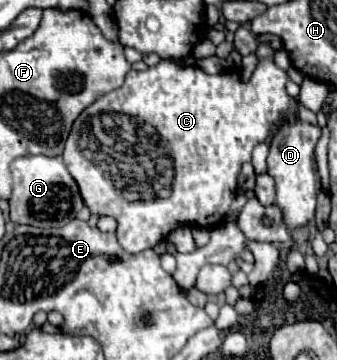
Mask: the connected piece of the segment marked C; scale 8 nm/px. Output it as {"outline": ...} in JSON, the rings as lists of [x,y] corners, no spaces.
{"outline":[[[259,42],[255,54],[257,68],[247,84],[241,82],[237,70],[211,76],[199,66],[181,66],[177,60],[161,60],[143,72],[131,70],[119,90],[95,100],[75,120],[63,162],[79,184],[85,206],[93,214],[117,218],[117,236],[127,252],[137,254],[155,246],[177,226],[215,230],[225,222],[237,192],[241,164],[251,160],[253,146],[267,140],[271,126],[283,118],[291,102],[285,92],[287,74],[273,62],[275,48],[269,42]]]}

